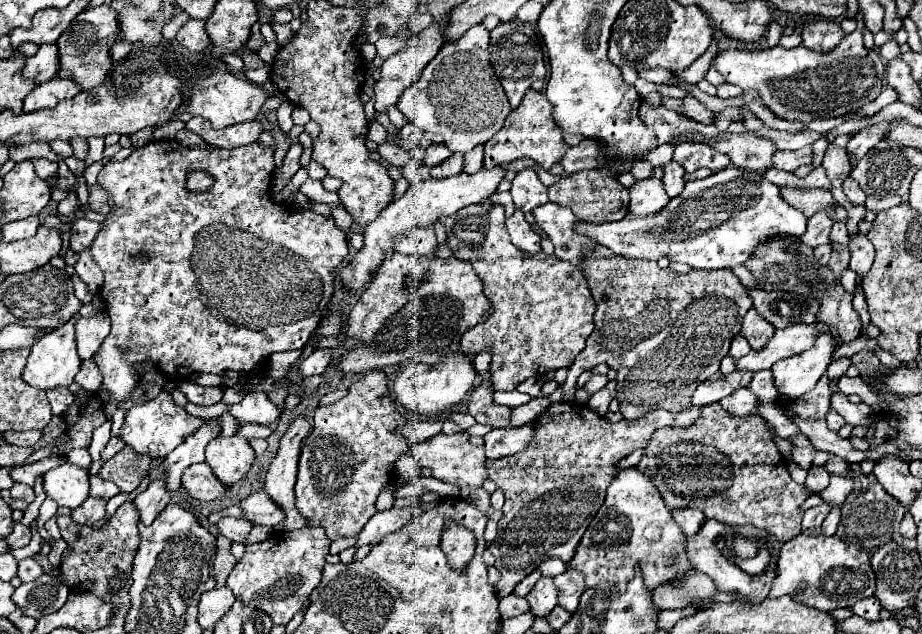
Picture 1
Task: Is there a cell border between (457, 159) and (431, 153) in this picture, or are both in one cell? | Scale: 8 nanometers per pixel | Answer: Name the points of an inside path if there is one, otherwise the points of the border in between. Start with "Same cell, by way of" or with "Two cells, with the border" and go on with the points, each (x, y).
Two cells, with the border (430, 169), (433, 169), (435, 166), (441, 164), (441, 162), (444, 162), (447, 158), (449, 158), (449, 156), (452, 156), (452, 153)

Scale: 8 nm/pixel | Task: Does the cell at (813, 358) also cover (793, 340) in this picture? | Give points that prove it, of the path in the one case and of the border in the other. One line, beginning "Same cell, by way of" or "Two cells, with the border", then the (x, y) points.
Two cells, with the border (771, 369), (773, 364), (776, 364), (779, 360), (796, 356), (812, 348), (820, 332)

